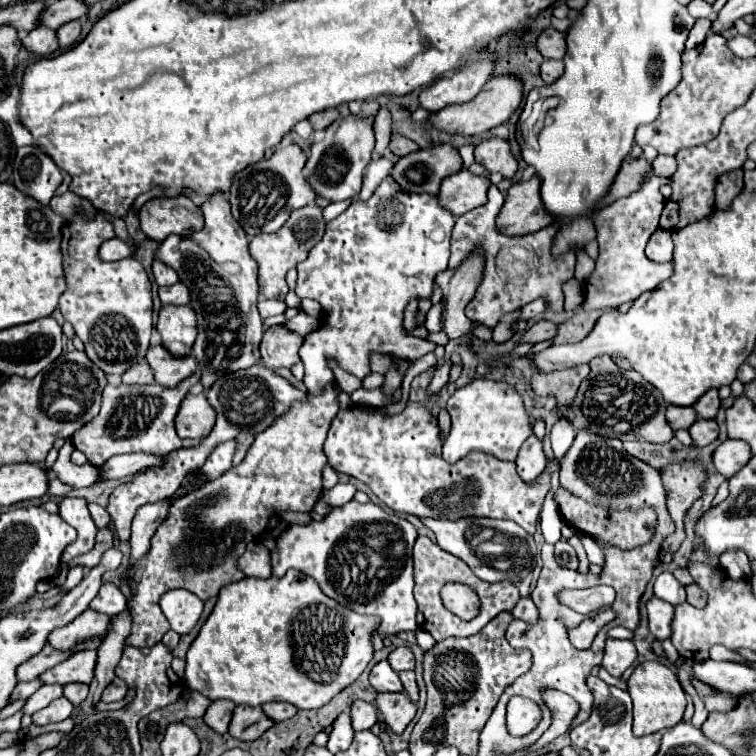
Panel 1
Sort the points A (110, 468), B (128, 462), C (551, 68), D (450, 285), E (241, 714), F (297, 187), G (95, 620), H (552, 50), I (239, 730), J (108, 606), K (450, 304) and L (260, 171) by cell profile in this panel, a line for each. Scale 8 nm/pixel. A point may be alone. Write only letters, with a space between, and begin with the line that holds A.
A B
C
D K
E I
F L
G
H
J

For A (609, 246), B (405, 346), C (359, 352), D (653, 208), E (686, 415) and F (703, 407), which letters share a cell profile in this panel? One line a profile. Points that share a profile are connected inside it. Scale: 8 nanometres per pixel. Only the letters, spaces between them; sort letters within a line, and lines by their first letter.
A D
B C
E
F

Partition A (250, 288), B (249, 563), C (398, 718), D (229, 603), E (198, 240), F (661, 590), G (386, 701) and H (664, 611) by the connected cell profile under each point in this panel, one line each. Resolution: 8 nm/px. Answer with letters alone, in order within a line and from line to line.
A E
B
C G
D
F
H

